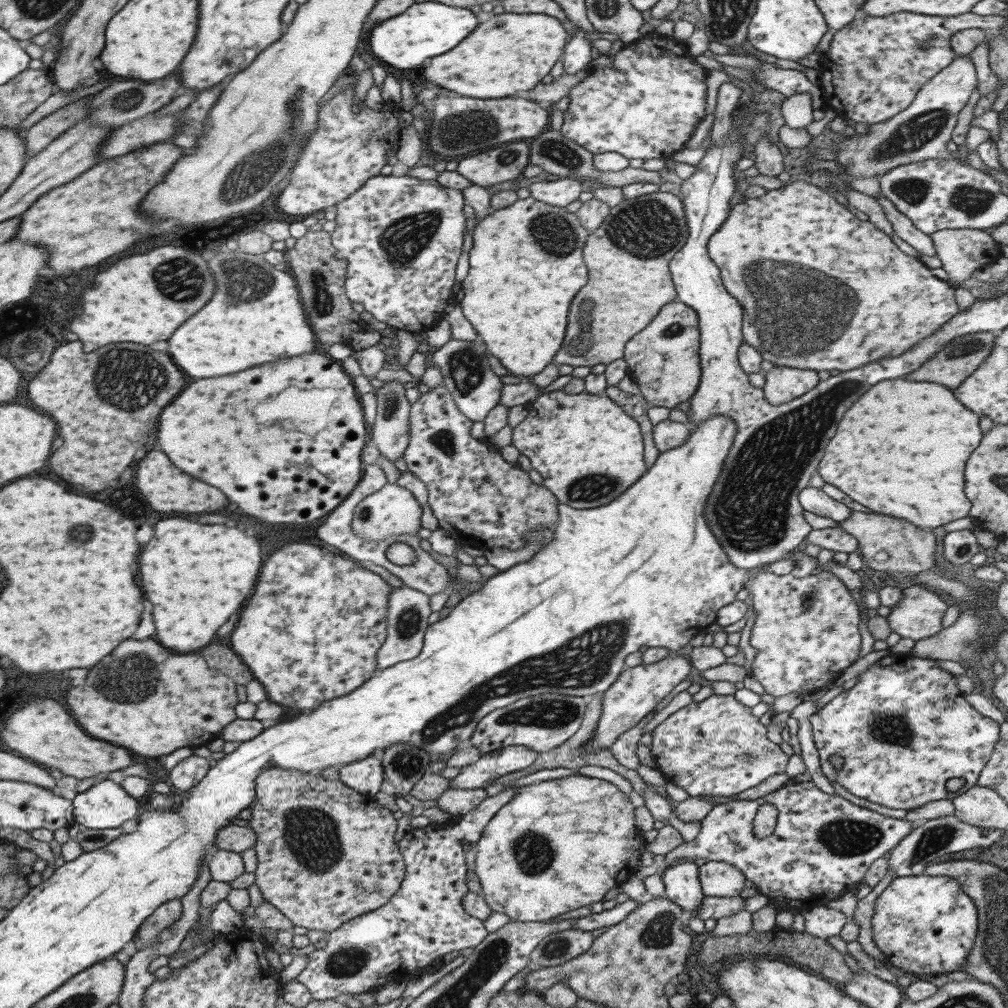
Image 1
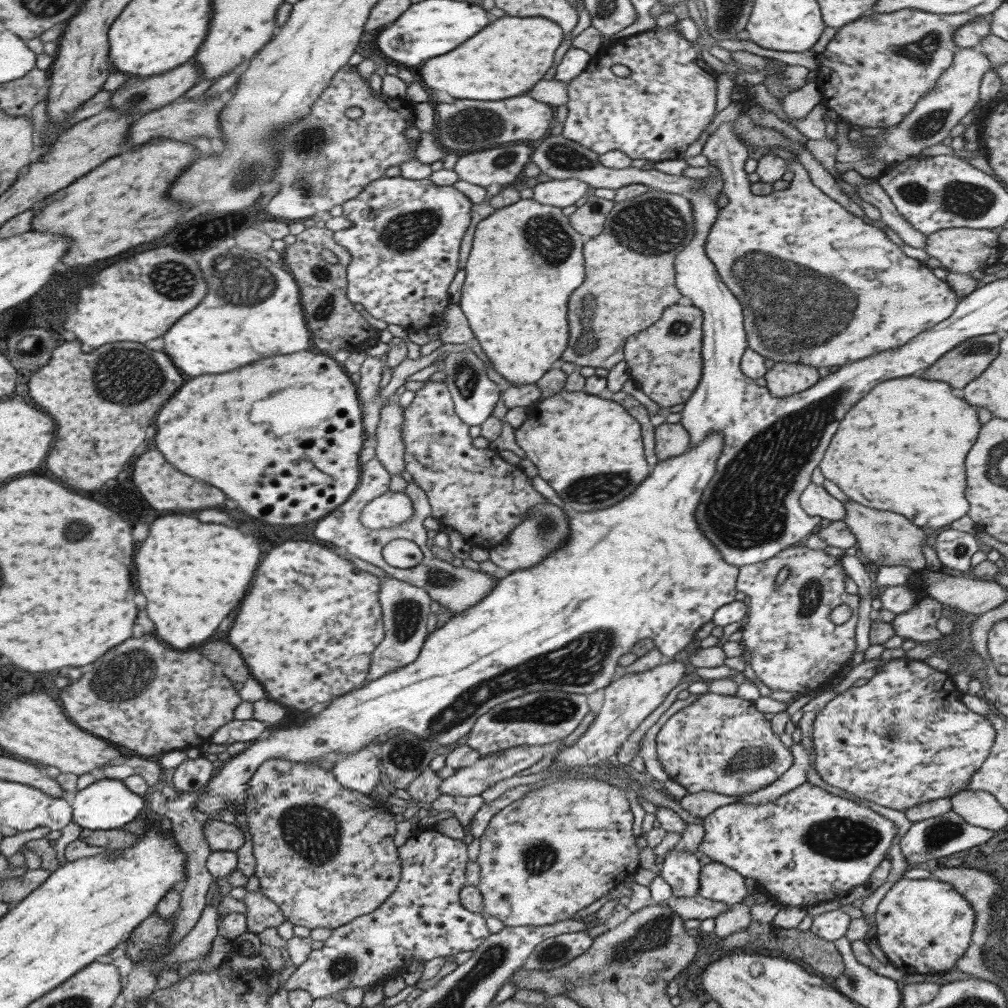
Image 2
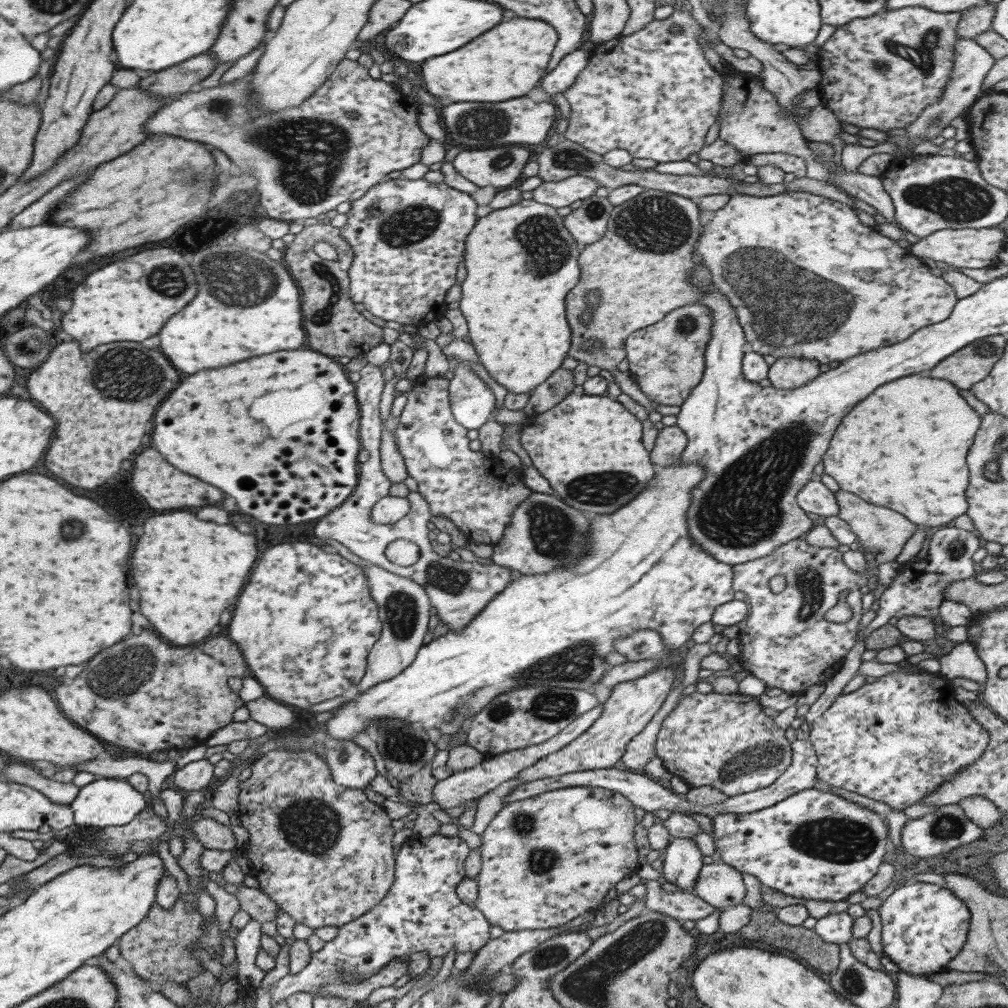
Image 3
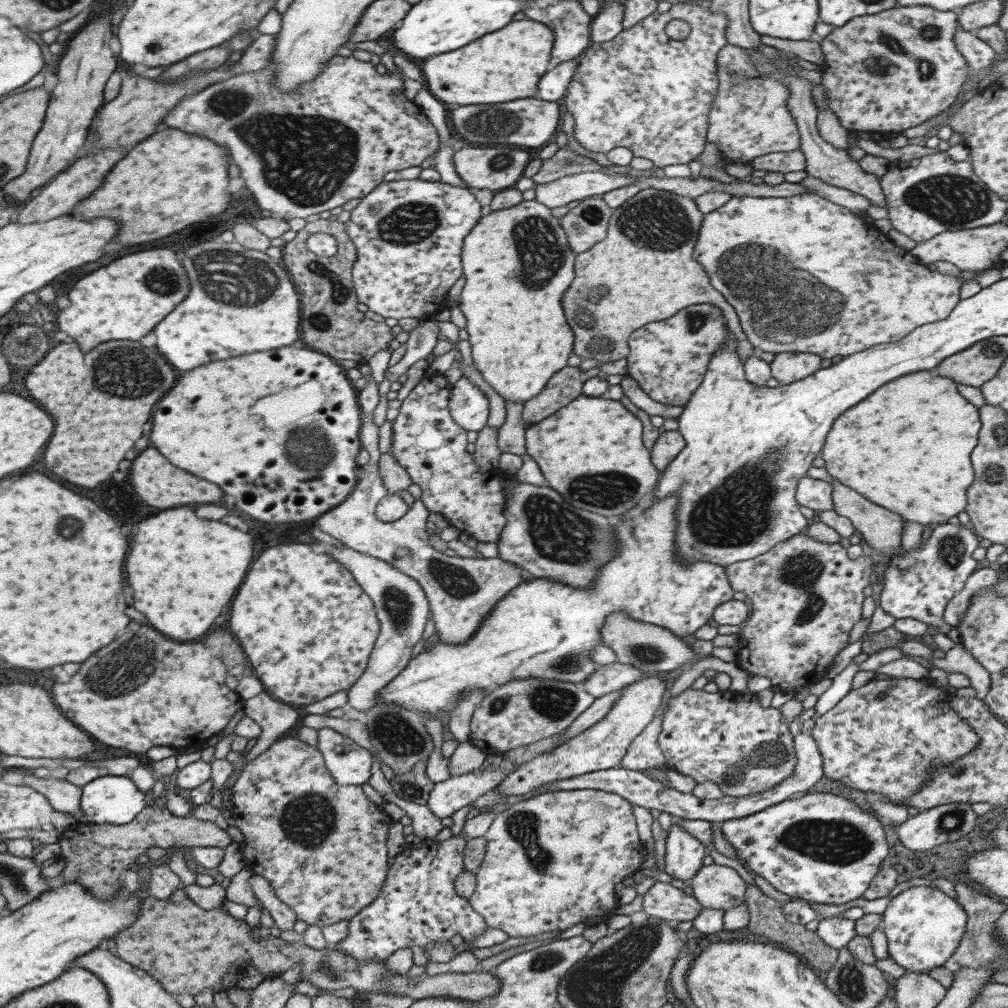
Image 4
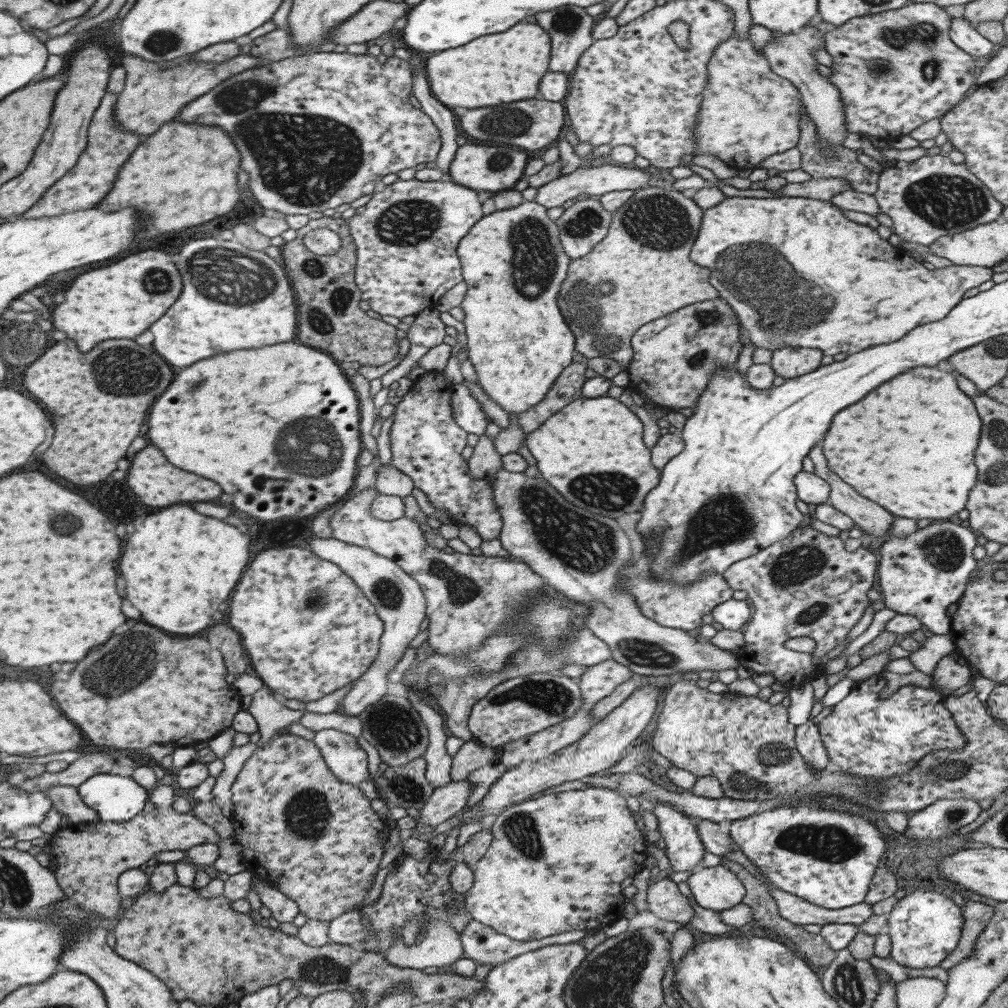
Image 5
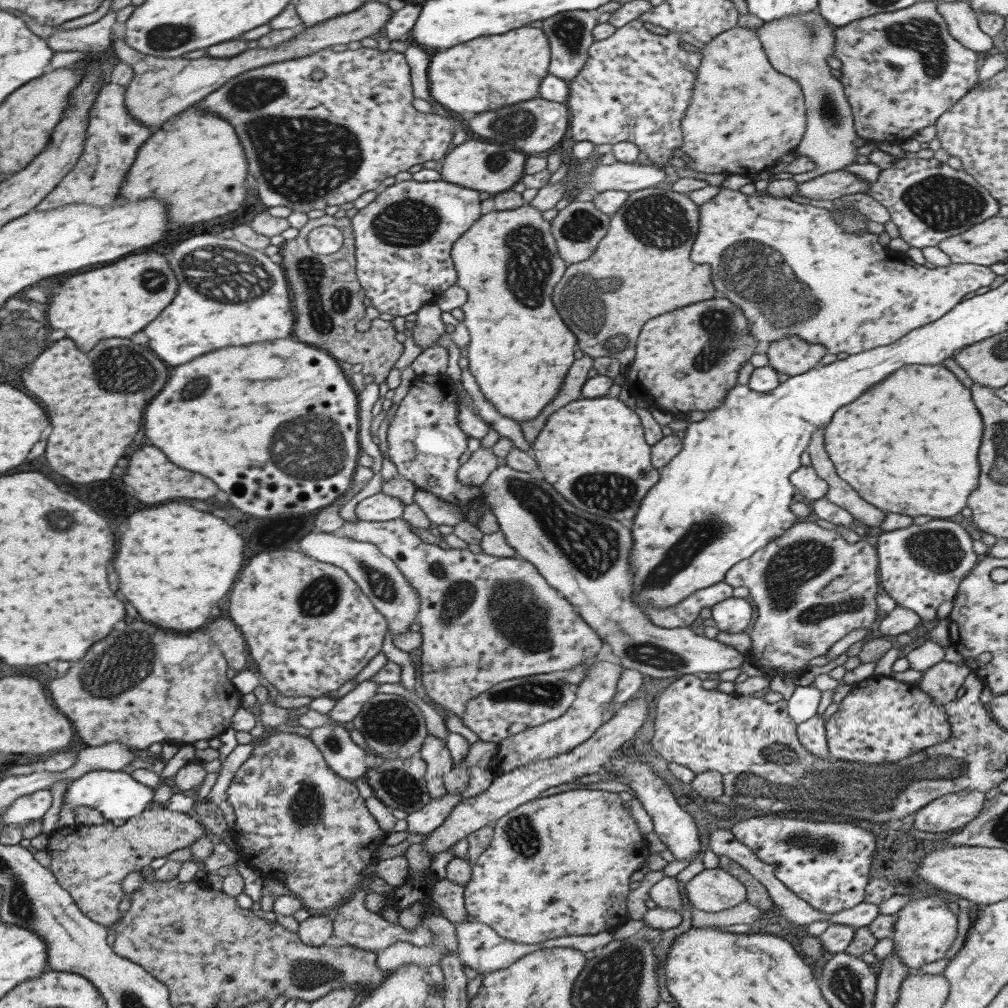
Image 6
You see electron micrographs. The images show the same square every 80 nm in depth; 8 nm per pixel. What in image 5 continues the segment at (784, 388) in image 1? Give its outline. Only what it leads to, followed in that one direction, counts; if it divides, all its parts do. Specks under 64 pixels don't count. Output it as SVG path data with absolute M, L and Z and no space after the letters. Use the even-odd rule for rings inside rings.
M784 346L772 351L769 364L777 377L793 379L816 370L823 355L816 348Z

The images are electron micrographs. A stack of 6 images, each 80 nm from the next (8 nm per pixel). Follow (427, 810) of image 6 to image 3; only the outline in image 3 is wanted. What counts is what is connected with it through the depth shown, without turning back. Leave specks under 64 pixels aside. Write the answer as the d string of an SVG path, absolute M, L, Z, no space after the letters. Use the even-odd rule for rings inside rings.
M595 704L591 710L584 712L578 716L571 724L565 727L561 732L551 737L549 740L538 745L528 746L522 749L505 751L496 755L486 755L479 764L471 768L452 772L451 776L443 780L436 781L432 790L432 800L440 805L439 809L447 810L453 806L460 805L467 801L479 799L486 792L493 790L501 782L516 778L518 772L531 764L535 764L536 760L543 758L547 754L551 754L560 748L563 748L571 739L576 739L600 714L602 704Z

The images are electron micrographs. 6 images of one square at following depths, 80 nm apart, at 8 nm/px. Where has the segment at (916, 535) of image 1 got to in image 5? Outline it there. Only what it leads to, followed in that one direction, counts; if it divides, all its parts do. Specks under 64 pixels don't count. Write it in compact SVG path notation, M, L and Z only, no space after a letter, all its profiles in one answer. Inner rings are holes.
M819 444L808 452L808 456L813 463L813 474L830 486L826 503L853 521L855 533L866 532L871 538L875 536L879 540L887 539L887 536L891 535L888 530L894 515L865 500L837 476L833 476L833 472L829 472L829 468L825 466L825 457Z

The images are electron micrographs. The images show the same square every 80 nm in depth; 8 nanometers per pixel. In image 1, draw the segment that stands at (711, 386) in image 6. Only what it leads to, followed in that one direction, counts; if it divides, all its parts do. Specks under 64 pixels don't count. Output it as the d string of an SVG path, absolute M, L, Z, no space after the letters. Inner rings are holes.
M669 301L637 334L634 334L623 346L622 359L628 363L627 374L634 380L640 396L653 407L669 410L691 399L700 380L700 363L698 357L698 316L696 312L682 302Z

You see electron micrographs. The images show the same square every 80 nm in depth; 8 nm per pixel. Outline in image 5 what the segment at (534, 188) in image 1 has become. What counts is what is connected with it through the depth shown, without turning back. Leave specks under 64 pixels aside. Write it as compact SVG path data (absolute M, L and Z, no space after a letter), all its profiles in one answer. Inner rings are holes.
M606 164L599 167L580 166L574 171L566 175L559 175L557 178L550 180L547 184L536 188L534 201L542 207L555 208L561 206L567 200L573 200L577 196L588 195L603 195L606 192L631 189L636 191L639 188L650 186L652 181L650 174L645 173L644 169L638 169L631 165L618 166L618 164Z

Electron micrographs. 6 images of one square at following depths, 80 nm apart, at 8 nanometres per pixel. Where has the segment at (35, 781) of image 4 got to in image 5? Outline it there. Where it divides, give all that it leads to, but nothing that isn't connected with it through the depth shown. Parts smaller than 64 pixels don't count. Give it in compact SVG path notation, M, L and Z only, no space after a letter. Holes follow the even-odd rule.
M52 786L43 790L43 794L49 798L57 812L67 816L71 824L88 824L98 821L96 812L82 803L81 797L74 786Z

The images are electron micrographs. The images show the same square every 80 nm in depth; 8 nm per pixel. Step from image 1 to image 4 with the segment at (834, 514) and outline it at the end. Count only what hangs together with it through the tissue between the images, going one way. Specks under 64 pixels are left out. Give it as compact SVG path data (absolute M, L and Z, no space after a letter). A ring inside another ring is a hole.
M805 475L797 481L795 501L816 513L829 511L832 510L831 489L831 484Z

